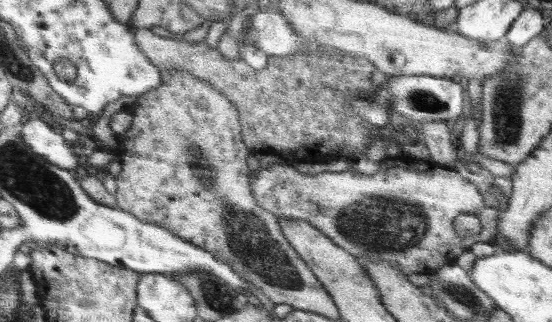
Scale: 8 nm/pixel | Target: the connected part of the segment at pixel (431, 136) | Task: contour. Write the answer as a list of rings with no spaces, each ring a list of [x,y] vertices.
[[[446,121],[421,122],[421,142],[427,146],[431,162],[442,167],[454,167],[458,161],[457,149],[450,141],[450,130]]]

